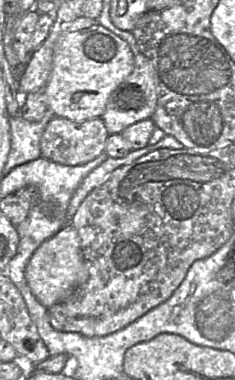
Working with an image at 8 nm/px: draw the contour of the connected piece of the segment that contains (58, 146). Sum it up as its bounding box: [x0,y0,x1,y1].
[40,116,109,166]

